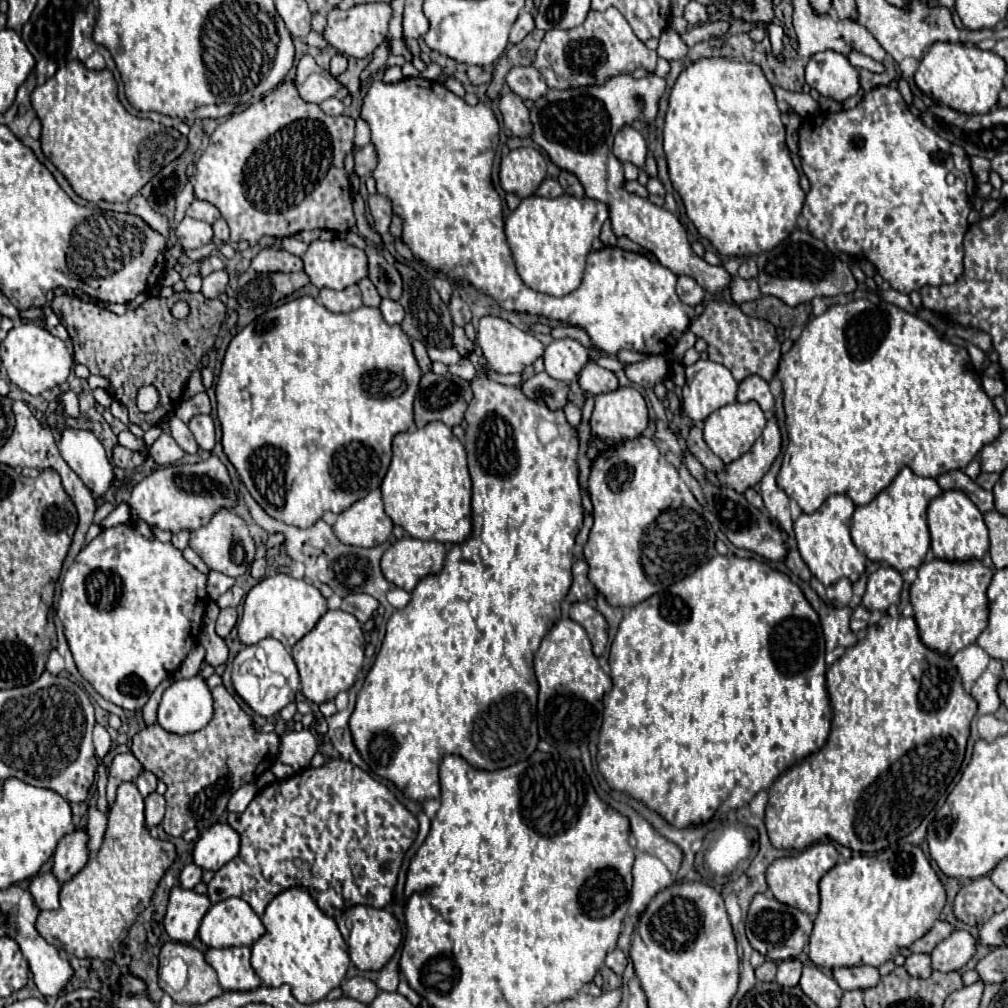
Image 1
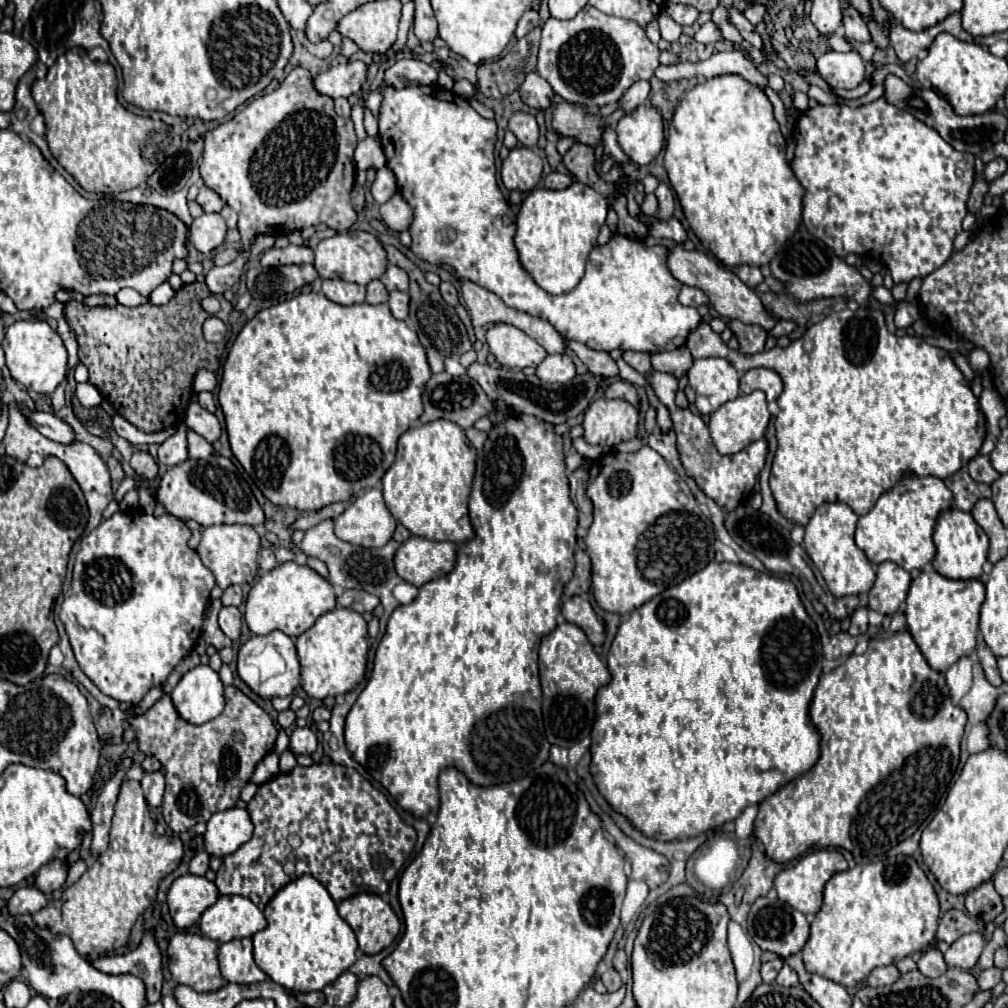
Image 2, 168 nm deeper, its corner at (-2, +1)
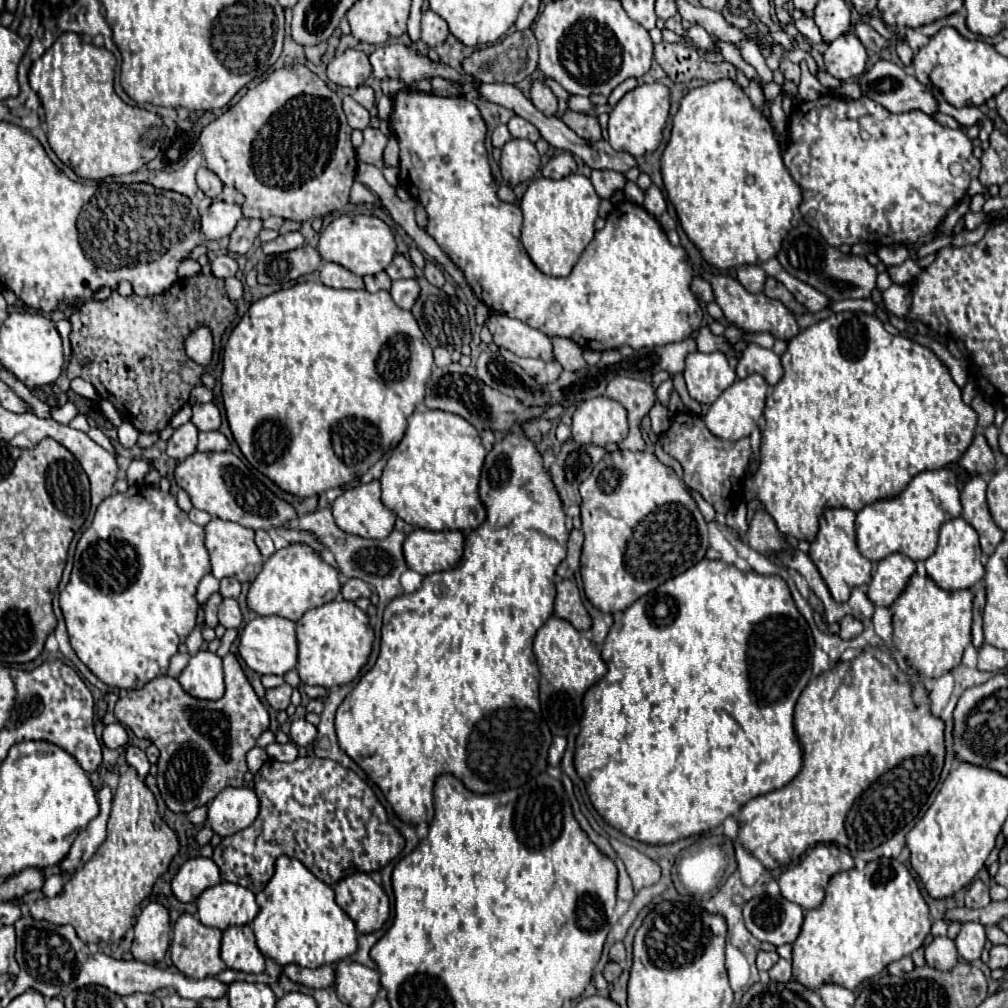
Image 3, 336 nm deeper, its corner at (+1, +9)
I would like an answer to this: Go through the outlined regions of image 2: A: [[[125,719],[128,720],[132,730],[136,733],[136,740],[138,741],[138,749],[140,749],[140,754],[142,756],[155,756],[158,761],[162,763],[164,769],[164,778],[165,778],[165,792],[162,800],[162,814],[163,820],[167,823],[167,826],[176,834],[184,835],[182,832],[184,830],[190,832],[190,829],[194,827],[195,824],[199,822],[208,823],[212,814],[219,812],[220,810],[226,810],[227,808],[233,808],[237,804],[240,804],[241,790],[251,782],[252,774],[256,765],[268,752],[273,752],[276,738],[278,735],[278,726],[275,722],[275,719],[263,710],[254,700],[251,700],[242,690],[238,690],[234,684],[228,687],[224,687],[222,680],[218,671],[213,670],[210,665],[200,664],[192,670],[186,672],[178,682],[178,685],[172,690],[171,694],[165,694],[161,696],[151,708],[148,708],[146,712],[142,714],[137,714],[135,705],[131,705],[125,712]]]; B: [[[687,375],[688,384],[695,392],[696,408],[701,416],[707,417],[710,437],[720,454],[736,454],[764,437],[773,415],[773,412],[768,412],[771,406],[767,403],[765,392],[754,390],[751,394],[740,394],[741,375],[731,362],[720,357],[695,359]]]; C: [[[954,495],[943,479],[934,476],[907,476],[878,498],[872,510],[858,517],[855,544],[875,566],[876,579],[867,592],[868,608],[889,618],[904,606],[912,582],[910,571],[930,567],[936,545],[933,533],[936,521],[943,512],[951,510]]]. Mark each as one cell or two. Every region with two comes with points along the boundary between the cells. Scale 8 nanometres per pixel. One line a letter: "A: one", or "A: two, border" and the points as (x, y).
A: two, border (225, 687), (222, 711), (199, 724), (191, 723), (178, 713), (172, 703), (171, 694)
B: two, border (740, 394), (733, 399), (725, 401), (706, 416)
C: two, border (875, 567), (882, 561), (890, 560), (901, 565), (909, 572)

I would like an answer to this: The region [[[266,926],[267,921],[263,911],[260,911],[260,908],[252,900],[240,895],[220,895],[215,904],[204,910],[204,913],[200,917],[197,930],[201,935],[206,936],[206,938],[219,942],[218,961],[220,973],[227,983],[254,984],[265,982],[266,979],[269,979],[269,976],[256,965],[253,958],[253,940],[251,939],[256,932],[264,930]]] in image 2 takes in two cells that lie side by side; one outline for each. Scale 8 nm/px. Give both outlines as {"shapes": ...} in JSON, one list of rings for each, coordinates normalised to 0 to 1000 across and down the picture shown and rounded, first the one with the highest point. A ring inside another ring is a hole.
{"shapes":[[[[218,888],[213,897],[202,903],[195,923],[204,931],[221,937],[237,931],[249,931],[264,919],[265,914],[261,904],[258,904],[250,893],[238,888]]],[[[237,931],[217,937],[216,953],[218,965],[225,975],[252,976],[267,971],[254,957],[249,931]]]]}

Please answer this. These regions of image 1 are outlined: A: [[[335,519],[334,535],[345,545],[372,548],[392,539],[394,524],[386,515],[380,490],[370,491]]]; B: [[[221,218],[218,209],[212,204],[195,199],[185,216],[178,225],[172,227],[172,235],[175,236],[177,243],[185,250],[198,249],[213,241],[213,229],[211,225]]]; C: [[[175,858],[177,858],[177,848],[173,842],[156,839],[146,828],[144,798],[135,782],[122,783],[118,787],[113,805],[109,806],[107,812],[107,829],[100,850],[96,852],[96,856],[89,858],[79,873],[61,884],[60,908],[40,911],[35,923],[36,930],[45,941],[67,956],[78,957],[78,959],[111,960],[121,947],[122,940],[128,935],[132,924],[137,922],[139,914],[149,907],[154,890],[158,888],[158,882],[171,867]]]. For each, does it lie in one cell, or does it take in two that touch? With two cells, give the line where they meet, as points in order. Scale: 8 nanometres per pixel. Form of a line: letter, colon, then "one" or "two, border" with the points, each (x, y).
A: one
B: two, border (185, 216), (203, 220), (210, 226)
C: one

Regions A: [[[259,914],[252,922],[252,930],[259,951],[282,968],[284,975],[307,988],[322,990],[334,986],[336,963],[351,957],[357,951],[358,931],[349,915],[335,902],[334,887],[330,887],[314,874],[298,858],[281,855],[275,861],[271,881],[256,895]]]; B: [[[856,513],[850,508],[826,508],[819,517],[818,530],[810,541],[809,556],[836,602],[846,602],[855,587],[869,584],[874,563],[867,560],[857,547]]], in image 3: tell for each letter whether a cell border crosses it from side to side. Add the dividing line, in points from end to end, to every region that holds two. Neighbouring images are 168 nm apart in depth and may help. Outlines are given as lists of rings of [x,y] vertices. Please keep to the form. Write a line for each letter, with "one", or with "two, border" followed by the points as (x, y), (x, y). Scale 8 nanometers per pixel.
A: two, border (334, 966), (332, 964), (325, 964), (312, 968), (290, 963), (283, 969)
B: one

